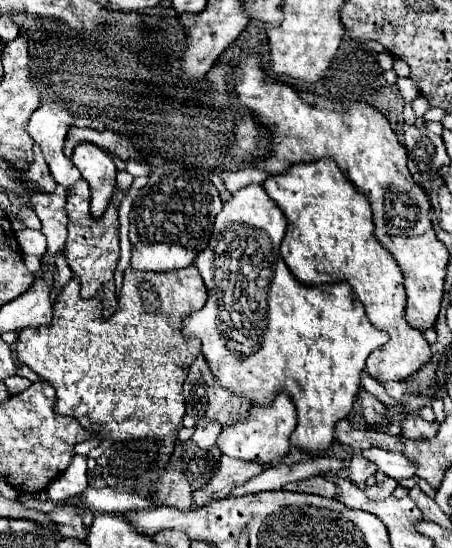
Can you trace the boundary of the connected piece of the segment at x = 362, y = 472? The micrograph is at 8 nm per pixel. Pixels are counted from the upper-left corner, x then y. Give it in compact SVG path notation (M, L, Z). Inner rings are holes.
M354 454L348 462L348 478L352 482L366 482L372 474L376 474L376 466L372 462L368 462L368 458L364 458L362 454Z

